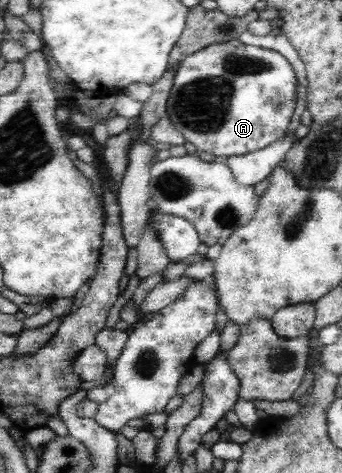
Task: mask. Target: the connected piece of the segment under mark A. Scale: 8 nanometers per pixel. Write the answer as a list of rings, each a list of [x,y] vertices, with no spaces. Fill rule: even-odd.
[[[239,39],[216,42],[183,58],[175,69],[167,101],[167,117],[176,131],[199,151],[218,159],[241,156],[262,149],[284,136],[295,108],[297,76],[288,58],[278,50],[243,45]]]

